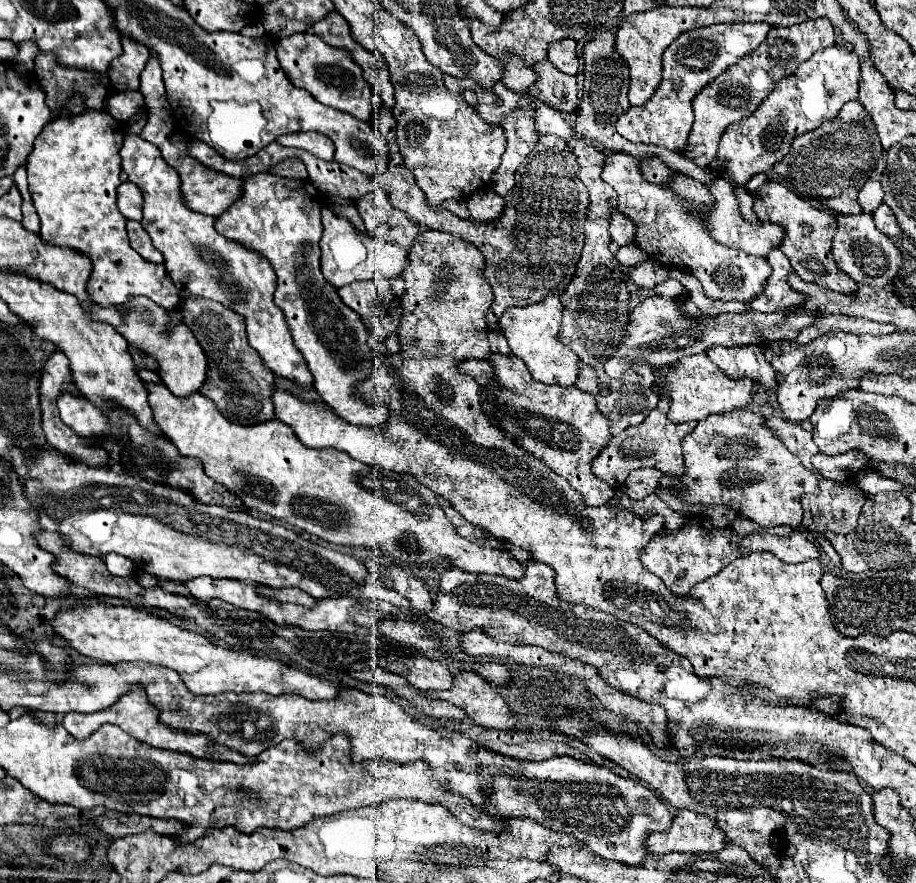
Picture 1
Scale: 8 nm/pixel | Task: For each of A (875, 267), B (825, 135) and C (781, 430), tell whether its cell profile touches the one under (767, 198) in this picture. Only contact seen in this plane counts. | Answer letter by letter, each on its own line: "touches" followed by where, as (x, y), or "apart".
A: touches (833, 257)
B: touches (810, 202)
C: apart

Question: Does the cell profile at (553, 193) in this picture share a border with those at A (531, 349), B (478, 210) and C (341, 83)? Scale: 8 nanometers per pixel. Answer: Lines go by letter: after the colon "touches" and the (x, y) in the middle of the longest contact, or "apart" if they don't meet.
A: touches (534, 302)
B: touches (491, 219)
C: touches (375, 112)

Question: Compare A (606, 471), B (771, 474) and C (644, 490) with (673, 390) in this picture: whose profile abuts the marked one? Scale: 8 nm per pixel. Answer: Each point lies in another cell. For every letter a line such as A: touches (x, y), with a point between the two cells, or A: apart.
A: touches (669, 410)
B: touches (720, 412)
C: apart

